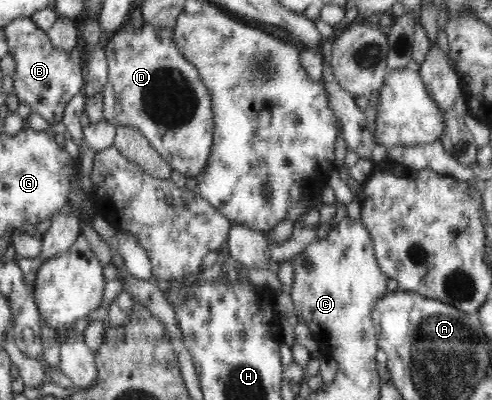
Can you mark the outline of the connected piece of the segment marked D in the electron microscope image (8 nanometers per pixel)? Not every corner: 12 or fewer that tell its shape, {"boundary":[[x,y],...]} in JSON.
{"boundary":[[132,18],[103,47],[103,119],[174,170],[212,159],[214,112],[173,29]]}

